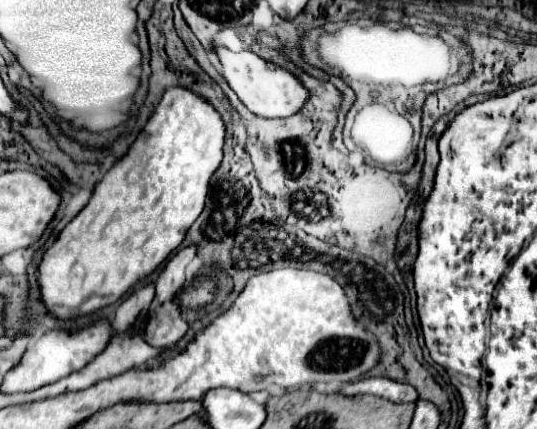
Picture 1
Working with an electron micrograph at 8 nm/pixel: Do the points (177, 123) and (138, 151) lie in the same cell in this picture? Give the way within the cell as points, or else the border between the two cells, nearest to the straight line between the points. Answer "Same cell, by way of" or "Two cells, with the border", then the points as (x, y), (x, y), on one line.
Same cell, by way of (158, 145)

